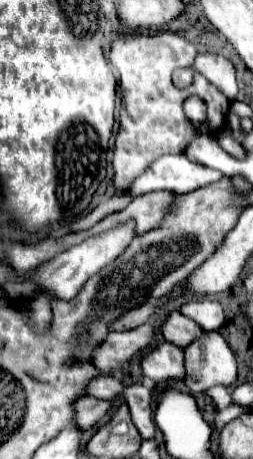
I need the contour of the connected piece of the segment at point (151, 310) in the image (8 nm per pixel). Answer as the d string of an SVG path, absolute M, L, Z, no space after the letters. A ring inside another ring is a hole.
M144 303L144 305L136 307L134 311L124 313L124 315L122 315L110 329L114 329L114 331L130 331L130 329L134 329L134 327L146 323L154 313L156 313L156 305L152 305L152 303Z

